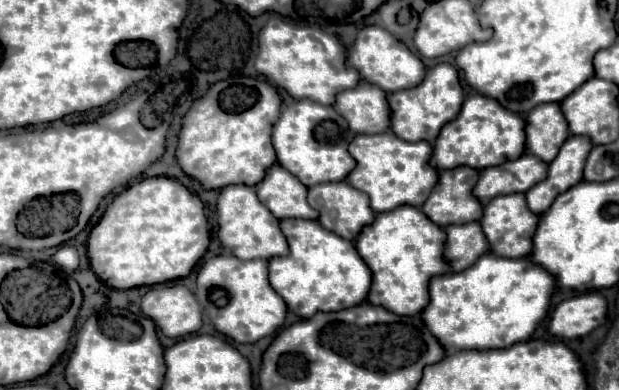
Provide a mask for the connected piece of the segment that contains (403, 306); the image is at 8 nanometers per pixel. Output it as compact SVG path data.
M399 206L391 212L377 214L375 222L367 224L357 236L355 248L373 272L367 302L399 316L421 312L429 304L429 280L449 270L443 260L443 228L433 224L415 206Z

